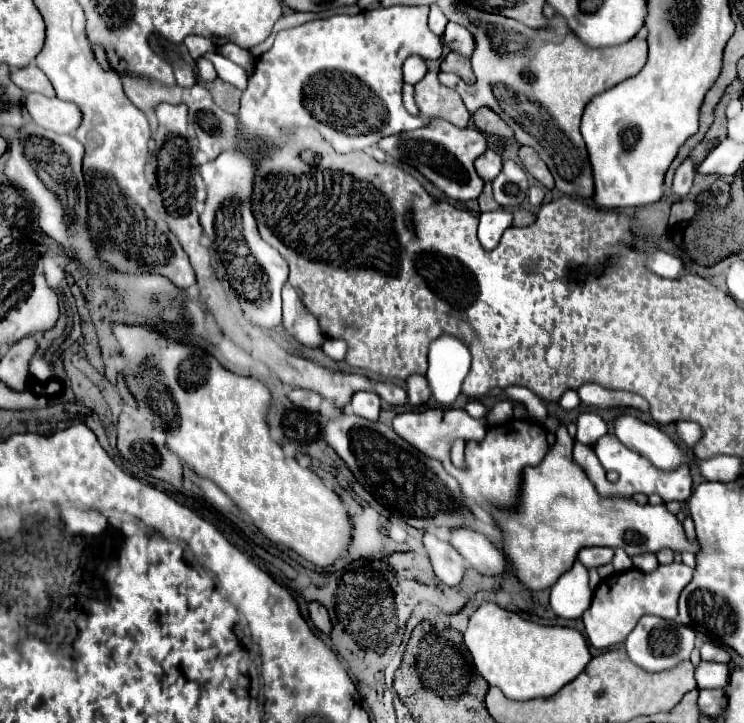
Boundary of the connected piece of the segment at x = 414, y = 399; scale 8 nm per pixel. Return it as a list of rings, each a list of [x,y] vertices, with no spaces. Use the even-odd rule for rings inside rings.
[[[412,375],[406,381],[406,391],[408,391],[408,399],[414,407],[422,405],[428,401],[428,381],[422,375]]]

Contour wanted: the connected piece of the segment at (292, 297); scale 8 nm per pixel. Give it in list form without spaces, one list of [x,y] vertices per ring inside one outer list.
[[[284,285],[282,289],[282,305],[284,305],[284,327],[290,335],[294,335],[304,345],[322,347],[324,335],[316,323],[316,317],[304,307],[296,289],[292,285]]]

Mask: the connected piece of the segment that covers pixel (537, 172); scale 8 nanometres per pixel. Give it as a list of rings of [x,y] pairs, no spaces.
[[[521,146],[518,151],[518,157],[521,161],[523,168],[534,177],[538,179],[542,185],[546,185],[548,189],[554,187],[554,177],[548,171],[548,167],[544,165],[544,161],[536,155],[534,149],[528,146]]]

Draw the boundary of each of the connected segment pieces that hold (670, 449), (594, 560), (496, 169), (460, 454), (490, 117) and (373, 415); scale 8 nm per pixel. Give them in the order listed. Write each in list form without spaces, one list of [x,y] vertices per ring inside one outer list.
[[[620,415],[614,423],[616,437],[636,453],[648,457],[662,471],[672,471],[682,463],[690,463],[688,455],[658,425],[644,423],[634,415]]]
[[[588,547],[578,553],[578,559],[590,569],[590,567],[600,567],[610,563],[614,557],[614,549],[610,547]]]
[[[486,151],[476,159],[476,171],[482,177],[482,181],[492,181],[502,169],[502,157],[494,151]]]
[[[460,439],[452,445],[452,463],[460,469],[466,467],[466,463],[464,463],[464,441],[460,441]]]
[[[488,107],[478,109],[478,111],[474,113],[474,125],[476,125],[482,133],[486,133],[486,135],[490,135],[490,129],[508,129],[508,125],[506,125],[492,109],[488,109]]]
[[[356,393],[352,397],[352,403],[350,403],[354,415],[358,417],[364,417],[368,421],[378,421],[380,417],[380,397],[376,393]]]

